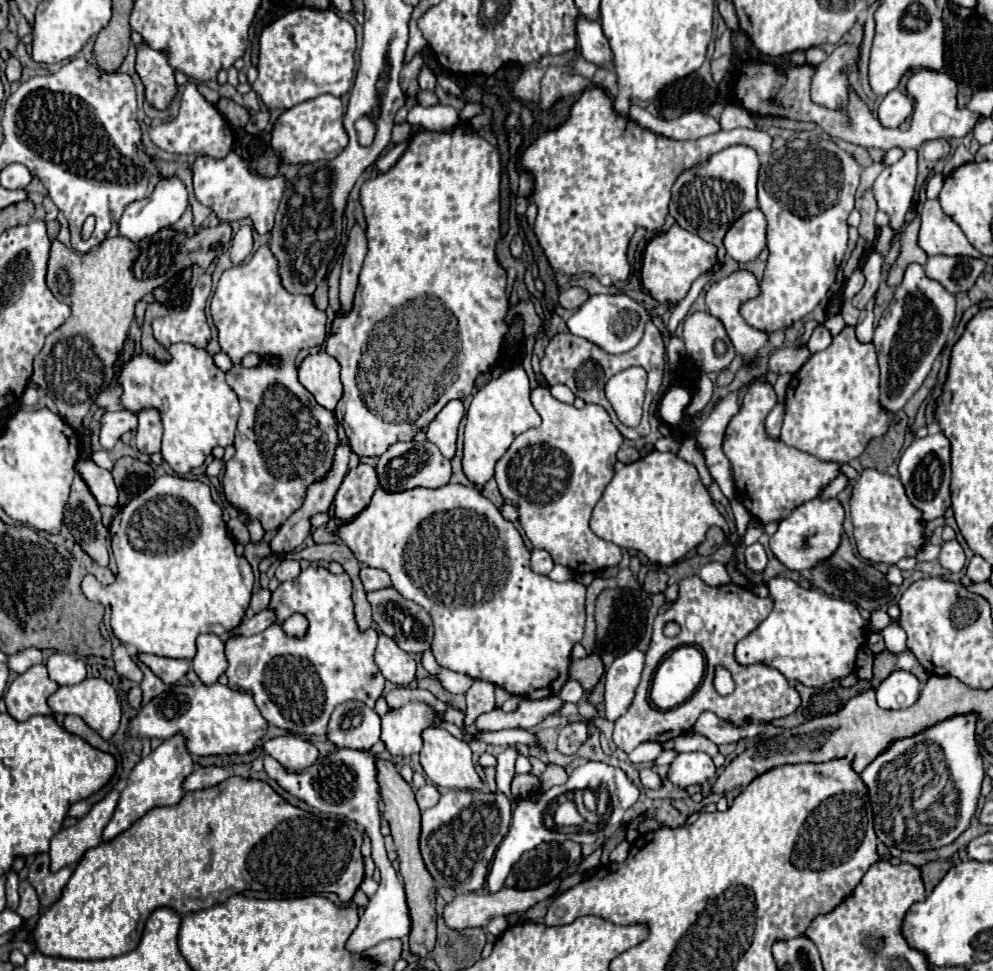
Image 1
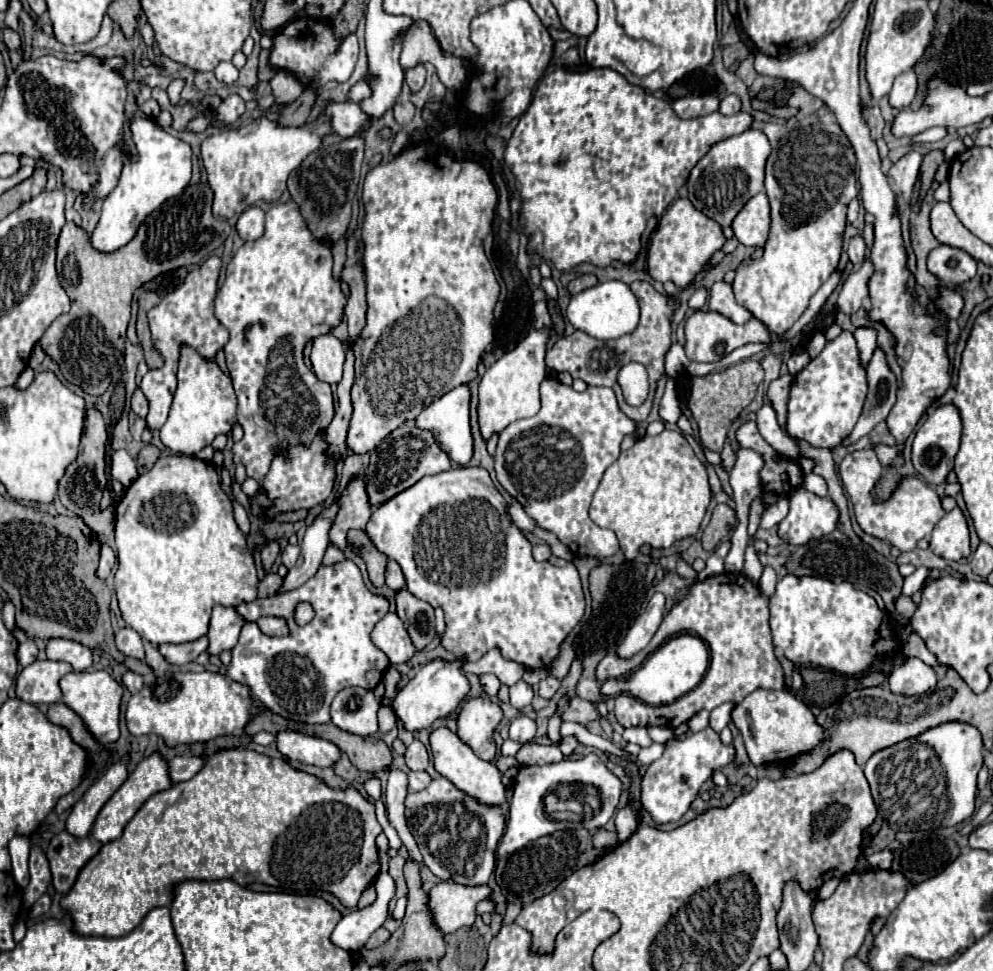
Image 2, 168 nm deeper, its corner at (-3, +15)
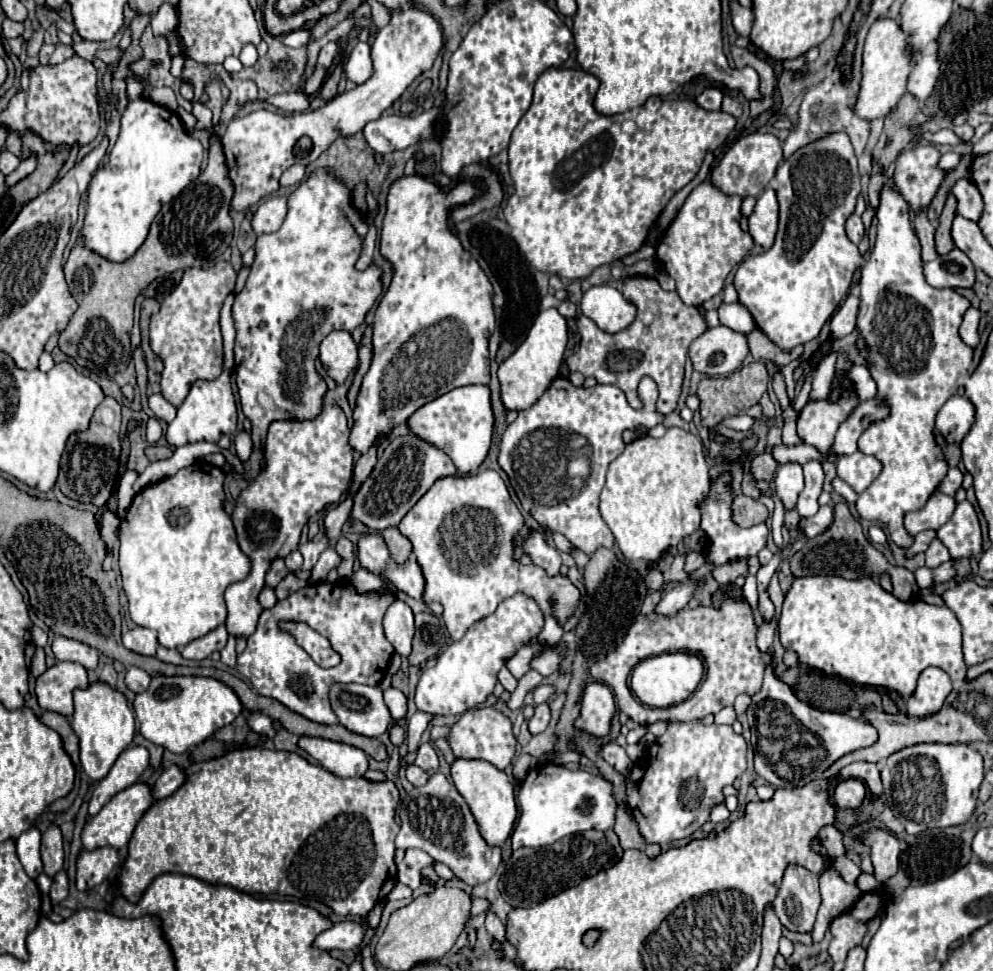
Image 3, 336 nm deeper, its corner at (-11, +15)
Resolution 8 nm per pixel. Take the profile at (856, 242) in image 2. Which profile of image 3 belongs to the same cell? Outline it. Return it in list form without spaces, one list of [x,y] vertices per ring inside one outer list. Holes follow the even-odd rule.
[[[851,215],[849,219],[847,219],[847,237],[855,243],[855,245],[859,245],[861,243],[861,239],[865,237],[865,225],[863,225],[863,221],[861,221],[861,217],[859,215]]]

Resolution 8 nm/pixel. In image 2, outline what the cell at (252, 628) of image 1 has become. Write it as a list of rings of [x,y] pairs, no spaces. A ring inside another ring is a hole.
[[[339,495],[333,499],[333,503],[327,509],[323,509],[313,519],[313,523],[309,523],[301,543],[301,555],[297,563],[289,569],[281,591],[291,591],[301,587],[307,579],[311,579],[317,573],[325,549],[329,547],[329,529],[337,517],[337,511],[339,511]]]

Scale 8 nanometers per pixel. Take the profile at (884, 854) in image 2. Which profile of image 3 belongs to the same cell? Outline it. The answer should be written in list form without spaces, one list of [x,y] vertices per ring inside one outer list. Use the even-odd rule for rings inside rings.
[[[862,872],[856,881],[856,885],[862,892],[876,891],[877,889],[882,889],[883,885],[873,879],[873,875],[866,872]]]

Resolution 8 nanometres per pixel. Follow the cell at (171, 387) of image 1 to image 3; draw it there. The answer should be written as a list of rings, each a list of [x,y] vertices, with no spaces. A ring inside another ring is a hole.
[[[219,375],[211,381],[195,381],[187,399],[177,409],[177,417],[169,423],[167,441],[173,447],[197,443],[197,441],[219,441],[221,435],[233,435],[237,429],[237,405],[231,389],[231,375]]]

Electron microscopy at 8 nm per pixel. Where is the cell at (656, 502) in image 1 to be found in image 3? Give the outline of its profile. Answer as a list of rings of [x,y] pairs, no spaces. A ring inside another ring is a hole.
[[[671,427],[661,439],[653,439],[649,435],[635,439],[609,465],[607,483],[601,491],[601,505],[599,505],[601,517],[613,531],[615,541],[617,541],[619,549],[623,551],[625,559],[657,561],[667,547],[677,547],[677,543],[683,537],[687,537],[699,529],[699,523],[701,523],[701,505],[699,503],[703,503],[707,499],[709,489],[711,489],[709,465],[705,461],[701,441],[695,435],[691,435],[689,431]]]

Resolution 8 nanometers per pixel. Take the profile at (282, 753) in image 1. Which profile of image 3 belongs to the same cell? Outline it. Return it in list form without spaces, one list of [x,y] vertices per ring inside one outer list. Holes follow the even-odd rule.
[[[299,737],[299,747],[337,777],[363,777],[367,771],[367,755],[351,745],[319,737]]]

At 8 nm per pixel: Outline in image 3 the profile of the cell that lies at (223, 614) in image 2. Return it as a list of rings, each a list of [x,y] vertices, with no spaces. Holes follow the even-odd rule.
[[[325,405],[323,413],[315,421],[271,423],[265,445],[265,467],[261,475],[241,493],[231,515],[239,545],[251,559],[249,577],[229,585],[225,591],[225,627],[231,637],[247,639],[255,631],[257,617],[263,611],[257,595],[265,585],[265,571],[271,561],[295,551],[307,519],[325,505],[339,503],[347,491],[353,473],[353,449],[347,439],[347,419],[337,405]]]

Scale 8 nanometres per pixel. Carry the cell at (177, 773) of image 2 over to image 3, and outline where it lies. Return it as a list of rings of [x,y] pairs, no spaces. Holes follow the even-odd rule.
[[[171,765],[169,769],[165,769],[161,773],[161,777],[155,781],[155,799],[163,799],[169,797],[171,793],[175,793],[187,779],[187,773],[181,765]]]

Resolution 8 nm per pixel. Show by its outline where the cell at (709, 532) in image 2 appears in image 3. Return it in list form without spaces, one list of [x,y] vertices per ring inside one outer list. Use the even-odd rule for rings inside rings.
[[[737,495],[731,503],[731,511],[733,511],[733,521],[739,527],[751,527],[757,523],[763,523],[769,517],[769,511],[763,503],[745,497],[745,495]]]

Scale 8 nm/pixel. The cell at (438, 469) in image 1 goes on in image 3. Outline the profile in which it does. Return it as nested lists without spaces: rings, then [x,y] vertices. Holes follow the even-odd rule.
[[[413,433],[395,437],[381,451],[371,475],[355,493],[351,517],[363,521],[371,529],[397,527],[401,517],[411,509],[411,505],[417,503],[417,499],[433,485],[433,481],[447,475],[457,475],[457,467],[441,449]]]

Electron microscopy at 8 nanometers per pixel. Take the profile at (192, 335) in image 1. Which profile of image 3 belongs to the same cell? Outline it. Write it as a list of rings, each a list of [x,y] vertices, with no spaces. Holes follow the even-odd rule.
[[[219,261],[211,269],[185,269],[181,283],[161,303],[159,313],[151,317],[151,349],[163,359],[161,395],[179,407],[189,387],[197,379],[215,379],[223,367],[223,335],[219,329],[219,309],[235,287],[231,263]]]

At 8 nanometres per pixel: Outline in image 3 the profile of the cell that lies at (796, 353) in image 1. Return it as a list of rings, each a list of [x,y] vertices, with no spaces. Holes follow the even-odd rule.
[[[725,325],[709,327],[689,345],[693,369],[705,375],[727,375],[741,367],[749,355],[747,335]]]

